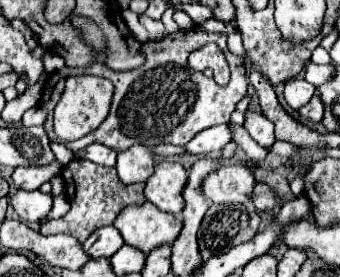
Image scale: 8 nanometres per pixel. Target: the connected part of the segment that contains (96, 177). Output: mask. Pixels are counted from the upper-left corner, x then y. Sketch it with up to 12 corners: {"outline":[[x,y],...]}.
{"outline":[[74,159],[62,169],[72,209],[42,224],[84,243],[128,205],[144,205],[144,183]]}

